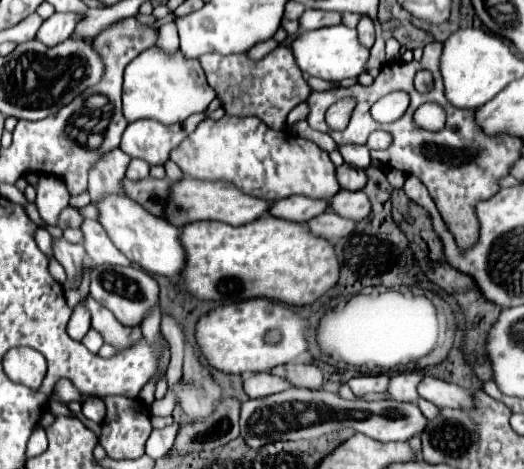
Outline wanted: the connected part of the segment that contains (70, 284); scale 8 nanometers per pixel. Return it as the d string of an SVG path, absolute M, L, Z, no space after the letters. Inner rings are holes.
M64 238L54 240L54 258L64 266L68 278L64 282L66 290L76 290L76 284L80 280L80 272L84 266L84 246L82 244L70 244Z

